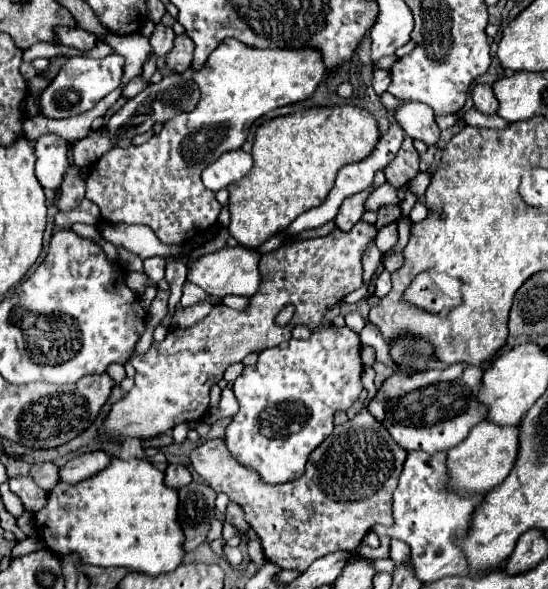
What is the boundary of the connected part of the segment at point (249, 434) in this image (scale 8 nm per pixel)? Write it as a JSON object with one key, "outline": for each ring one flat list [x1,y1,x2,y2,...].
{"outline":[[325,324,319,326,319,332,313,330,309,340,283,342,279,346,267,348,259,354,255,366,245,366,243,374,235,380,233,392,239,402,239,412,231,418,231,424,225,430,225,442,231,454,245,466,253,468,263,482,281,484,301,478,309,454,333,434,333,416,335,412,347,412,359,394,365,390,361,382,363,364,361,364,361,338,353,334,347,326]]}

